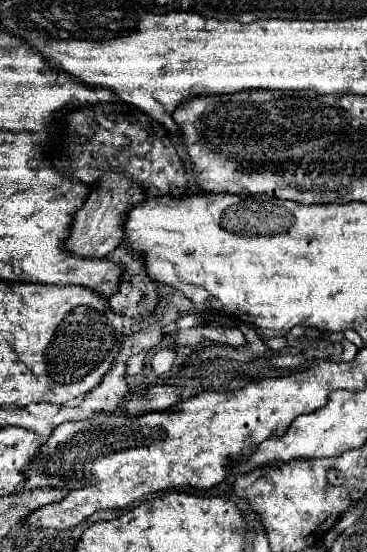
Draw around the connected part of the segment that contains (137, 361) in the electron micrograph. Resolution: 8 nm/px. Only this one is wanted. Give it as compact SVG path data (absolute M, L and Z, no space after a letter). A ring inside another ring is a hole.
M144 349L140 353L131 356L127 360L126 375L138 374L145 365L145 358L149 352L149 349Z

